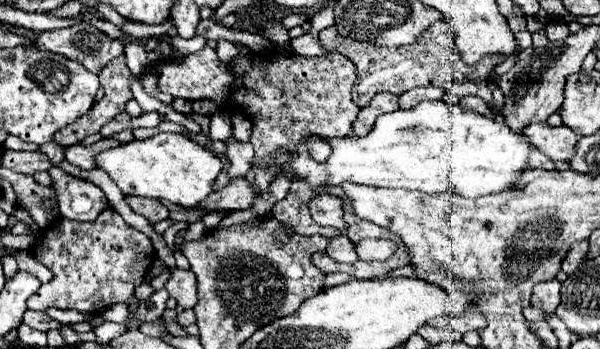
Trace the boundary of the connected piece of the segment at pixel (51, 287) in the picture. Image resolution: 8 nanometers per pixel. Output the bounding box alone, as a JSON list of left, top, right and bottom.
[28,209,154,313]

